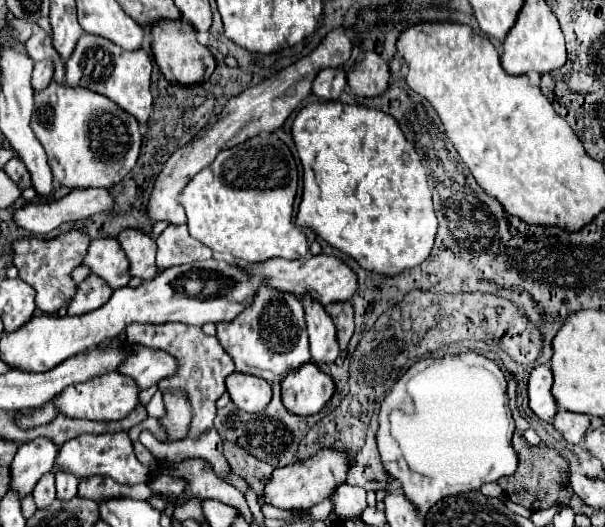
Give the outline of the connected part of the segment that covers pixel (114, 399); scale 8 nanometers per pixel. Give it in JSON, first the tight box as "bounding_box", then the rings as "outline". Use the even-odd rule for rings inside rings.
{"bounding_box":[54,371,138,421],"outline":[[[116,371],[104,373],[90,381],[70,385],[60,395],[54,397],[54,405],[58,405],[58,413],[70,419],[90,419],[90,421],[116,421],[124,419],[138,405],[138,387],[134,387],[134,379],[126,379]]]}

